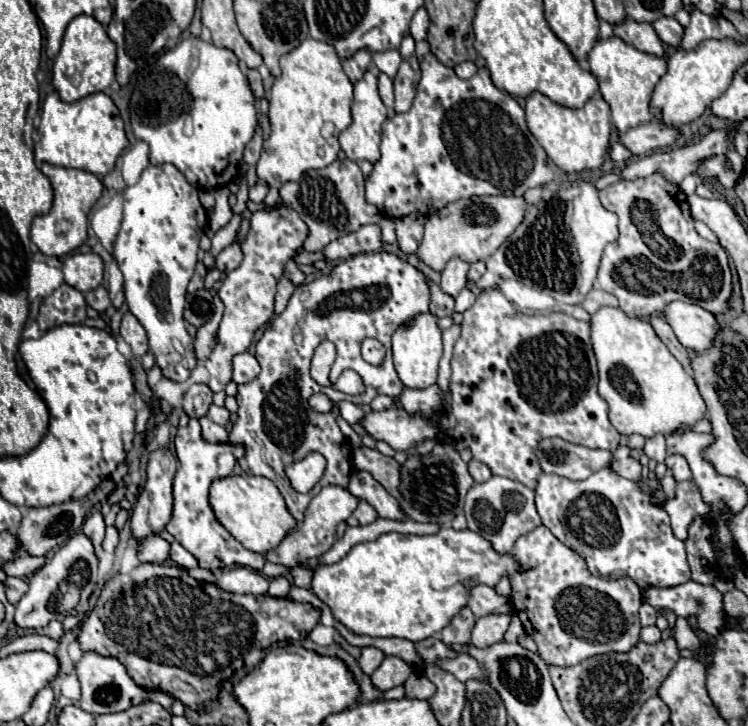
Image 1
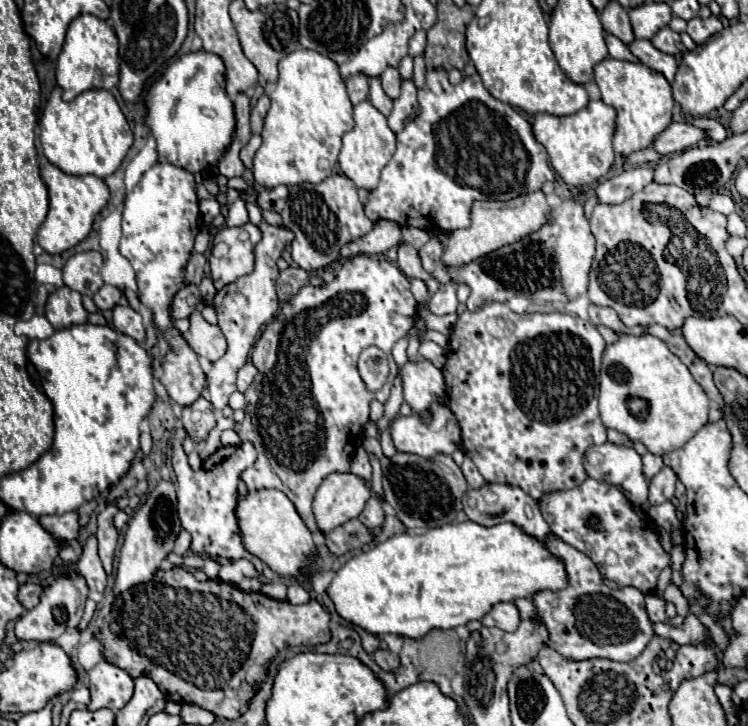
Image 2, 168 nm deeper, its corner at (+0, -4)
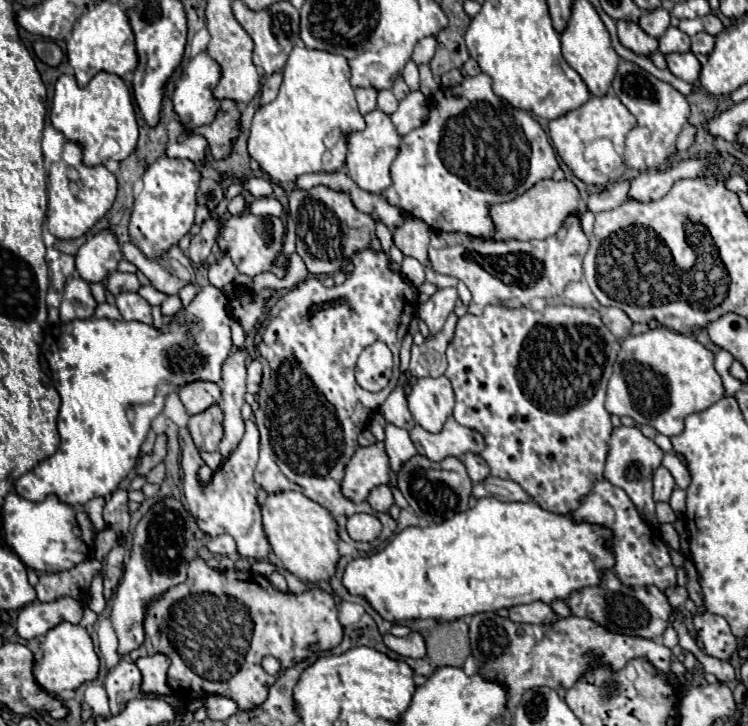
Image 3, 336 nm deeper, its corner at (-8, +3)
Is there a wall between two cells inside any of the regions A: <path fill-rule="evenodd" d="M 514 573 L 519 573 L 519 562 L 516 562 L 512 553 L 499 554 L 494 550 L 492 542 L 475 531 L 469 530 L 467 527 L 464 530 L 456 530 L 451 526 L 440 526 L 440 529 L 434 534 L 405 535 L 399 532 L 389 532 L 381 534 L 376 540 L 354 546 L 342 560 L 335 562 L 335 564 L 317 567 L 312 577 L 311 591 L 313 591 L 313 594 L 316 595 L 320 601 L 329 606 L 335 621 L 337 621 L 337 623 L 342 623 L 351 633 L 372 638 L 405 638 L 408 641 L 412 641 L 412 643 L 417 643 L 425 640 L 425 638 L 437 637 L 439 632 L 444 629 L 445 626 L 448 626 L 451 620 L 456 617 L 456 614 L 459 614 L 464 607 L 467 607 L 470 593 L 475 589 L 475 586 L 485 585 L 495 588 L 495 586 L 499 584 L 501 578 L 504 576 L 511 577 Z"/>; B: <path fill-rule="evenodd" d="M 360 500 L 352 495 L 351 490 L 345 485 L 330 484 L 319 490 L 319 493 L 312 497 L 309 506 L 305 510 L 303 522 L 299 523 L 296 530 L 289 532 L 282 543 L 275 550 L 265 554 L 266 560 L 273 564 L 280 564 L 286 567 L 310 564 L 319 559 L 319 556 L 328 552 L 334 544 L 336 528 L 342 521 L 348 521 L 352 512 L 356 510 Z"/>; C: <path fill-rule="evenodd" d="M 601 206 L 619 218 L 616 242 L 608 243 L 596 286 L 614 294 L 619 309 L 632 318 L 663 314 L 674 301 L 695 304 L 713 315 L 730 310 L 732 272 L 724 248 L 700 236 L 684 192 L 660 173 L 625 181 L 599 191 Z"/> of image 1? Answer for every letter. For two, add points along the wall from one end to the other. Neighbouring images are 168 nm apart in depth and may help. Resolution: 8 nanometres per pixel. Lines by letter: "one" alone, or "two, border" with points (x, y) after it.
A: one
B: one
C: one

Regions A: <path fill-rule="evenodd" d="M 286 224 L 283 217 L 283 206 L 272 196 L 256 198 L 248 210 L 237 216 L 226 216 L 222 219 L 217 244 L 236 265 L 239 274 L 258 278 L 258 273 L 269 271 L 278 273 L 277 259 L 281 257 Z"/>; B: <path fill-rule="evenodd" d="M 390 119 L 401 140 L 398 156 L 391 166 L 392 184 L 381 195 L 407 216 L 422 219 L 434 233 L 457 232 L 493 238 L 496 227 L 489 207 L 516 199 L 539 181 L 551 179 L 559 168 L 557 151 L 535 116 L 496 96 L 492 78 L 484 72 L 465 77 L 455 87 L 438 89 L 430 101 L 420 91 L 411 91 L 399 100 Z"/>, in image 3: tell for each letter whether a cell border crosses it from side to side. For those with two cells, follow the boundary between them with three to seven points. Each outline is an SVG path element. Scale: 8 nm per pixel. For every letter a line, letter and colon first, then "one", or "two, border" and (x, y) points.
A: two, border (248, 208), (254, 214), (282, 217)
B: two, border (430, 101), (427, 119), (421, 125), (401, 136)

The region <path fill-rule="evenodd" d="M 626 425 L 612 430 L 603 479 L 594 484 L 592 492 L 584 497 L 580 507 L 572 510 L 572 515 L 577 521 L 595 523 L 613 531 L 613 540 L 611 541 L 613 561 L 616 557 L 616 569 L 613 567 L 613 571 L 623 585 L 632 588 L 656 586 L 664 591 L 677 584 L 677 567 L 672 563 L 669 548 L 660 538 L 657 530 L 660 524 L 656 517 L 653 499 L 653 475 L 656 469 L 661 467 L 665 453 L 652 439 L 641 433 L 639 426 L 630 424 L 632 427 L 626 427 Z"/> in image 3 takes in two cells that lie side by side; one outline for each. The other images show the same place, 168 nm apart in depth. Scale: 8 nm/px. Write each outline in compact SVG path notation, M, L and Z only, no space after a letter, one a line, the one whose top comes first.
M630 424L632 427L626 427L626 425L612 430L603 478L606 478L612 485L624 489L642 520L652 528L658 529L660 524L656 517L655 501L653 499L653 475L656 469L661 467L665 453L652 439L641 433L639 426Z
M606 478L594 484L592 492L584 497L580 507L572 510L577 521L586 521L607 527L613 531L613 561L616 557L616 569L613 571L620 582L626 587L656 586L661 591L676 585L677 567L672 563L669 548L660 538L657 528L652 528L642 520L632 500L624 489L612 485Z

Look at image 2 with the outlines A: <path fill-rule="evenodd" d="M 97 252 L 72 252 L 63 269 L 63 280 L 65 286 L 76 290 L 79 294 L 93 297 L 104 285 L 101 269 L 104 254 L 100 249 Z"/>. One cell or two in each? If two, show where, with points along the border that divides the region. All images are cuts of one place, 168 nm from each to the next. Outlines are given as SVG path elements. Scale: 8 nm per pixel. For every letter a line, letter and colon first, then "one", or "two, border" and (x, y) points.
A: one

